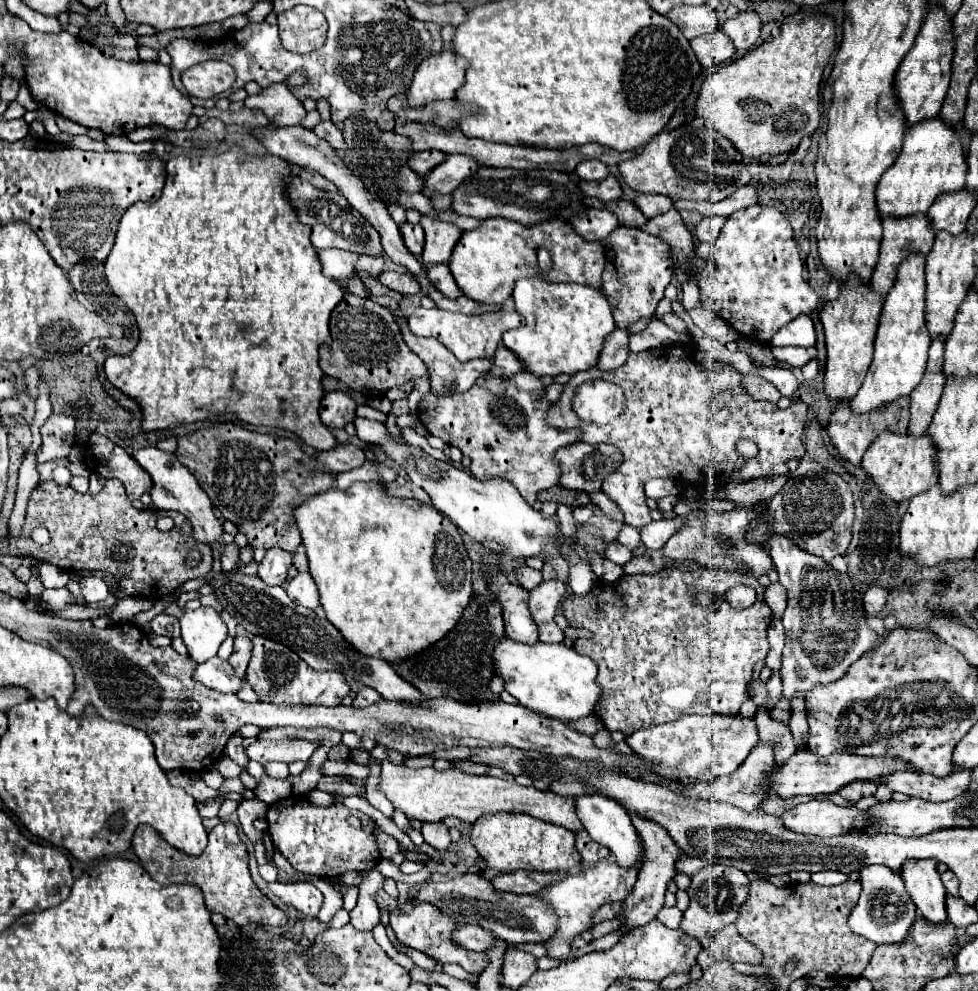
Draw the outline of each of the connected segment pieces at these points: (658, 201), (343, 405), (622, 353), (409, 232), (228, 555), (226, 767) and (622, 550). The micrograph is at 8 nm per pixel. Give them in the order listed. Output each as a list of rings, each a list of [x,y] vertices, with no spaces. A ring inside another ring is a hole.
[[[640,194],[634,199],[634,205],[650,219],[672,209],[672,199],[660,194]]]
[[[328,391],[320,405],[320,419],[326,427],[342,429],[356,419],[356,401],[344,391]]]
[[[614,329],[606,339],[604,339],[604,347],[598,355],[598,363],[596,369],[600,371],[612,371],[616,367],[620,367],[620,363],[626,361],[628,357],[628,331],[626,329]]]
[[[404,223],[404,225],[400,225],[400,233],[404,237],[406,247],[412,251],[412,255],[420,257],[422,249],[424,249],[424,229],[420,225]]]
[[[232,541],[228,547],[226,547],[226,553],[222,557],[222,565],[226,571],[230,571],[230,567],[236,567],[240,561],[240,547]]]
[[[222,757],[218,763],[216,763],[216,769],[224,775],[224,779],[232,779],[232,777],[238,777],[242,771],[244,771],[244,767],[240,767],[240,765],[236,765],[230,757]]]
[[[610,543],[608,547],[606,547],[606,551],[604,551],[604,555],[606,557],[610,557],[612,559],[612,563],[616,563],[616,565],[624,565],[626,561],[628,561],[628,557],[632,557],[632,553],[624,547],[624,545],[620,545],[620,543]]]

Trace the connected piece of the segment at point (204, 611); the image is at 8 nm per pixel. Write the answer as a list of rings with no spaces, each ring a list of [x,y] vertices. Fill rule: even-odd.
[[[212,607],[186,611],[180,617],[180,627],[182,641],[188,647],[188,655],[198,663],[214,657],[222,641],[228,637],[226,623]]]

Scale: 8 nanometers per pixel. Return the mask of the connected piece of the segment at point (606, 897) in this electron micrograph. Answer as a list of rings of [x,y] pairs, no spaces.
[[[600,859],[594,867],[582,869],[578,873],[568,873],[556,879],[552,885],[544,887],[544,891],[538,893],[538,897],[550,905],[558,917],[558,927],[550,939],[546,939],[542,945],[548,951],[550,959],[568,959],[572,951],[572,937],[584,933],[592,925],[592,915],[610,901],[624,901],[626,895],[632,893],[632,887],[638,877],[638,867],[620,867],[618,863],[610,863],[608,859]]]

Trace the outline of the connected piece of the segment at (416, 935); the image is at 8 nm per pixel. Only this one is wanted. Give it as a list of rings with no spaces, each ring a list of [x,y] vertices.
[[[420,903],[416,905],[410,913],[392,913],[390,915],[390,927],[394,929],[396,937],[400,943],[418,949],[422,953],[426,953],[428,957],[434,957],[442,963],[458,963],[460,967],[464,967],[466,971],[482,971],[488,965],[488,955],[486,953],[476,953],[476,951],[466,951],[462,947],[458,947],[456,943],[450,941],[450,933],[456,927],[456,923],[452,919],[448,919],[446,915],[442,915],[434,905],[430,903]]]

